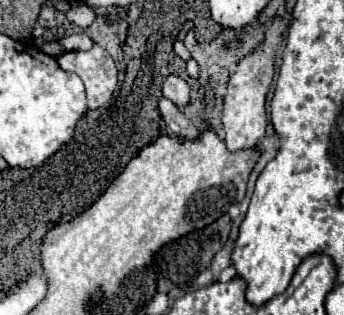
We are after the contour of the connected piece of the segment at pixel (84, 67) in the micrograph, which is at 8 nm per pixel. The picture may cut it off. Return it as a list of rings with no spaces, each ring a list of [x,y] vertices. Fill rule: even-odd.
[[[95,45],[89,51],[67,51],[57,61],[65,71],[81,77],[87,91],[89,109],[99,109],[109,103],[117,87],[117,69],[105,49]]]

